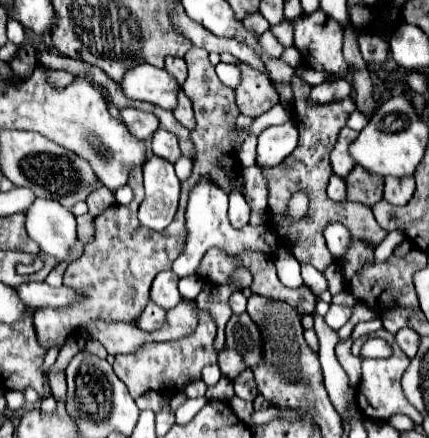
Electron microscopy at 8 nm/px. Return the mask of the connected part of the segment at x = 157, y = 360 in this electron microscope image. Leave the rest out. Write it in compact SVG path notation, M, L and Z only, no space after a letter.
M198 311L198 329L192 337L184 337L178 341L162 341L162 343L144 343L136 353L114 359L114 373L126 383L130 395L134 399L142 397L146 391L164 391L166 395L182 393L188 381L196 381L202 377L202 369L206 365L216 365L218 355L214 349L217 325L204 311Z

